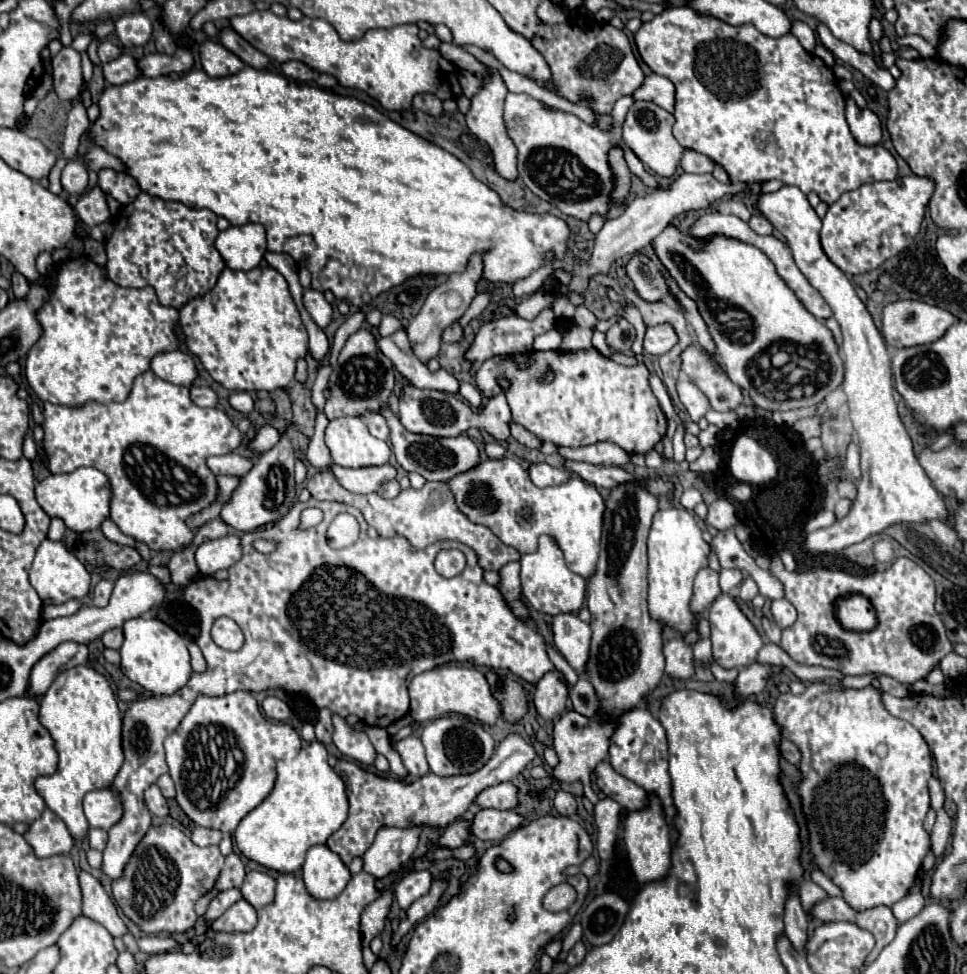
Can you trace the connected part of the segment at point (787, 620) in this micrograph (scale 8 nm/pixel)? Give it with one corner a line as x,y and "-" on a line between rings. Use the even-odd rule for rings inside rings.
786,599
772,601
770,603
770,613
772,613
772,619
776,621
776,625
780,629
786,629
786,627
790,627
796,621
796,609

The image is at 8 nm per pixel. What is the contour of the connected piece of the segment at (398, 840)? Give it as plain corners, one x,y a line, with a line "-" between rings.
382,827
370,849
364,853
366,873
386,877
386,873
398,871
414,855
420,831
422,827

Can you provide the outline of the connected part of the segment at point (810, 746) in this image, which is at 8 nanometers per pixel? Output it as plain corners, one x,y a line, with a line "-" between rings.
812,683
802,695
780,695
774,705
774,719
782,727
782,737
796,743
802,751
798,763
800,773
802,763
810,761
810,771
802,773
796,791
810,833
814,865
842,889
846,903
854,911
866,911
878,905
892,907
916,883
918,869
930,847
930,835
922,823
930,809
928,779
932,777
932,753
924,737
908,721
890,717
882,709
878,691
870,685
856,691

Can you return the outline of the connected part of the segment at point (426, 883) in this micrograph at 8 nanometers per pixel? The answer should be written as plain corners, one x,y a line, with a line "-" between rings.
414,871
408,873
394,889
396,901
402,909
408,909
416,899
420,899
422,895
426,895
430,891
432,885
432,877
428,871

